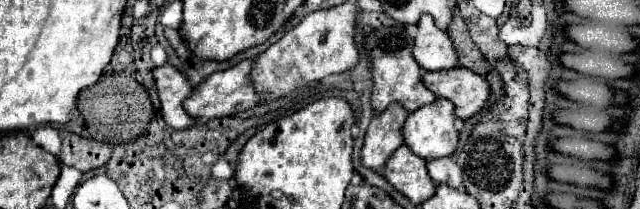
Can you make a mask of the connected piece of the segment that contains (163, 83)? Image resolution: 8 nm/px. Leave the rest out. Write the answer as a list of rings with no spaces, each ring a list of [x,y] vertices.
[[[170,63],[156,67],[154,69],[154,79],[156,79],[156,89],[160,95],[160,109],[164,121],[172,129],[188,129],[198,123],[192,115],[188,115],[182,107],[184,99],[192,95],[192,85],[184,79],[184,75],[172,67]]]

